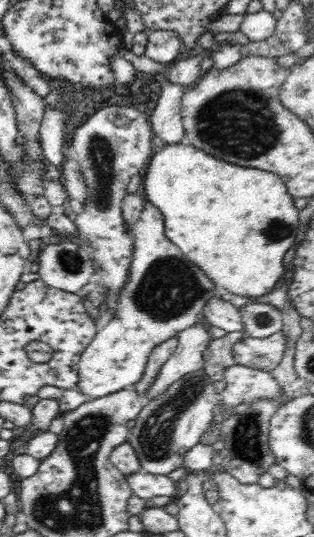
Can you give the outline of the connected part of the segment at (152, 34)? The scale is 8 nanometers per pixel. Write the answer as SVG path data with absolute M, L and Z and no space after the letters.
M173 30L148 31L148 43L144 55L161 64L174 63L179 57L181 38Z

